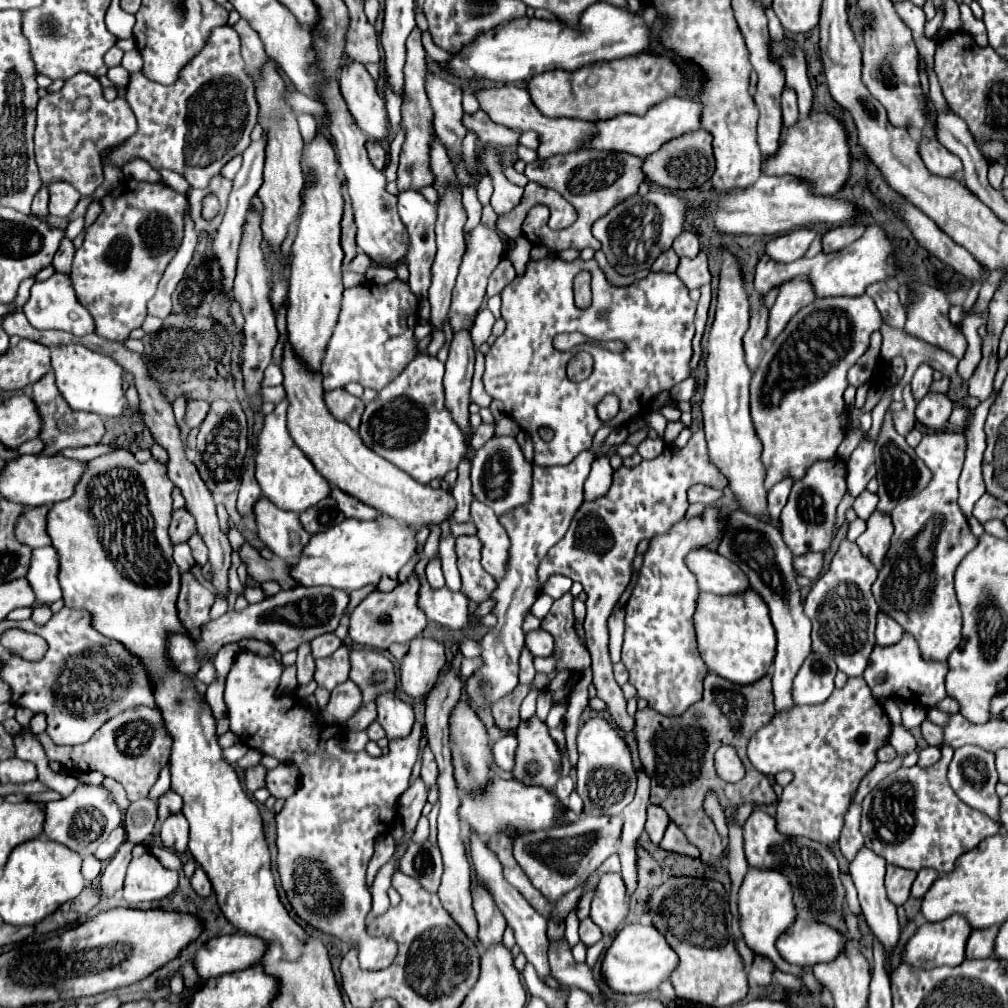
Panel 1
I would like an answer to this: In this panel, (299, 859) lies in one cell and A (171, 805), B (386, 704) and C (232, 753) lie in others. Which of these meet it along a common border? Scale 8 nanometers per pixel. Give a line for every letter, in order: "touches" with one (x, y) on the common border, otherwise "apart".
A: apart
B: touches (406, 736)
C: touches (244, 744)

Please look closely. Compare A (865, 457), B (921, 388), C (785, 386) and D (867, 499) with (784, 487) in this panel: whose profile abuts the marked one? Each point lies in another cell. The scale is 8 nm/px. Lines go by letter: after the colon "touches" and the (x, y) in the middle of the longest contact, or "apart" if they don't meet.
A: apart
B: apart
C: touches (783, 478)
D: apart

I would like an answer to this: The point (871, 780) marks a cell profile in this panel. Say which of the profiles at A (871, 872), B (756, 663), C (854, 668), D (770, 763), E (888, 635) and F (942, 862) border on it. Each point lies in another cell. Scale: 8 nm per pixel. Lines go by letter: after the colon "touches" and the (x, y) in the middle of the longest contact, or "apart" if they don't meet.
A: apart
B: apart
C: apart
D: touches (865, 774)
E: apart
F: touches (879, 782)

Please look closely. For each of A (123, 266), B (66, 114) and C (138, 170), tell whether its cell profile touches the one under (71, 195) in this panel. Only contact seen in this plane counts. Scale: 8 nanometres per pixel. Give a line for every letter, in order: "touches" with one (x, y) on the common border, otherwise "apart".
A: apart
B: touches (68, 184)
C: apart

